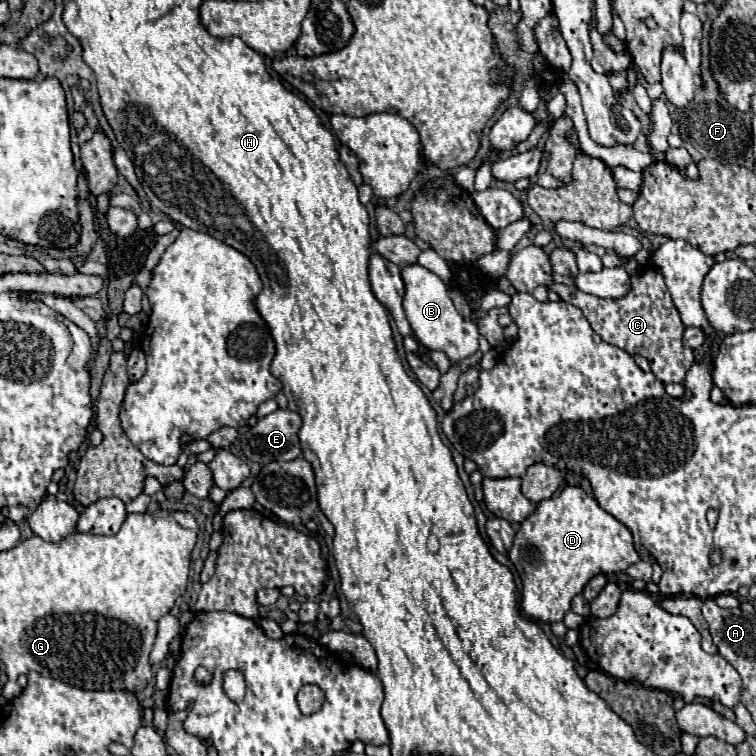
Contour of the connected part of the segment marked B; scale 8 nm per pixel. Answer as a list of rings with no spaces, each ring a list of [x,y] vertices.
[[[406,264],[400,268],[400,274],[406,284],[404,312],[408,316],[412,330],[420,338],[420,342],[424,346],[428,346],[430,350],[446,352],[448,358],[452,360],[452,364],[474,354],[480,348],[478,346],[478,338],[480,338],[478,324],[466,322],[460,318],[460,314],[456,312],[456,308],[448,296],[448,286],[442,282],[442,278],[420,264]]]

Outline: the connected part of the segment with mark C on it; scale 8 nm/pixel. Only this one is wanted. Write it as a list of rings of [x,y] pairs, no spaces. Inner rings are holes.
[[[644,266],[638,276],[632,278],[632,290],[622,300],[602,300],[596,296],[588,296],[578,288],[570,288],[564,284],[550,284],[550,290],[558,292],[564,302],[580,308],[586,320],[590,322],[592,330],[606,340],[608,344],[616,344],[622,350],[630,352],[632,356],[642,354],[648,358],[654,376],[668,384],[668,382],[682,382],[686,376],[686,368],[690,368],[692,358],[696,356],[690,348],[682,344],[684,324],[678,316],[678,310],[672,304],[668,288],[664,284],[662,274],[656,266]]]

